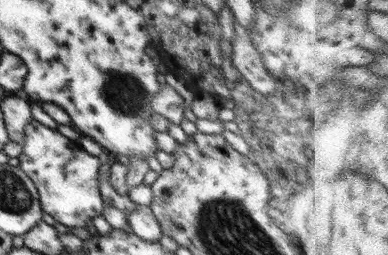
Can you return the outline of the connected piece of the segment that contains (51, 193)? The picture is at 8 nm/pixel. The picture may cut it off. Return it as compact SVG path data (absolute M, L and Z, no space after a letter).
M31 120L25 129L22 151L18 157L19 169L30 177L39 193L43 211L67 227L93 225L92 218L103 215L99 191L99 169L102 161L86 153L78 141L70 141L57 130L49 129Z

